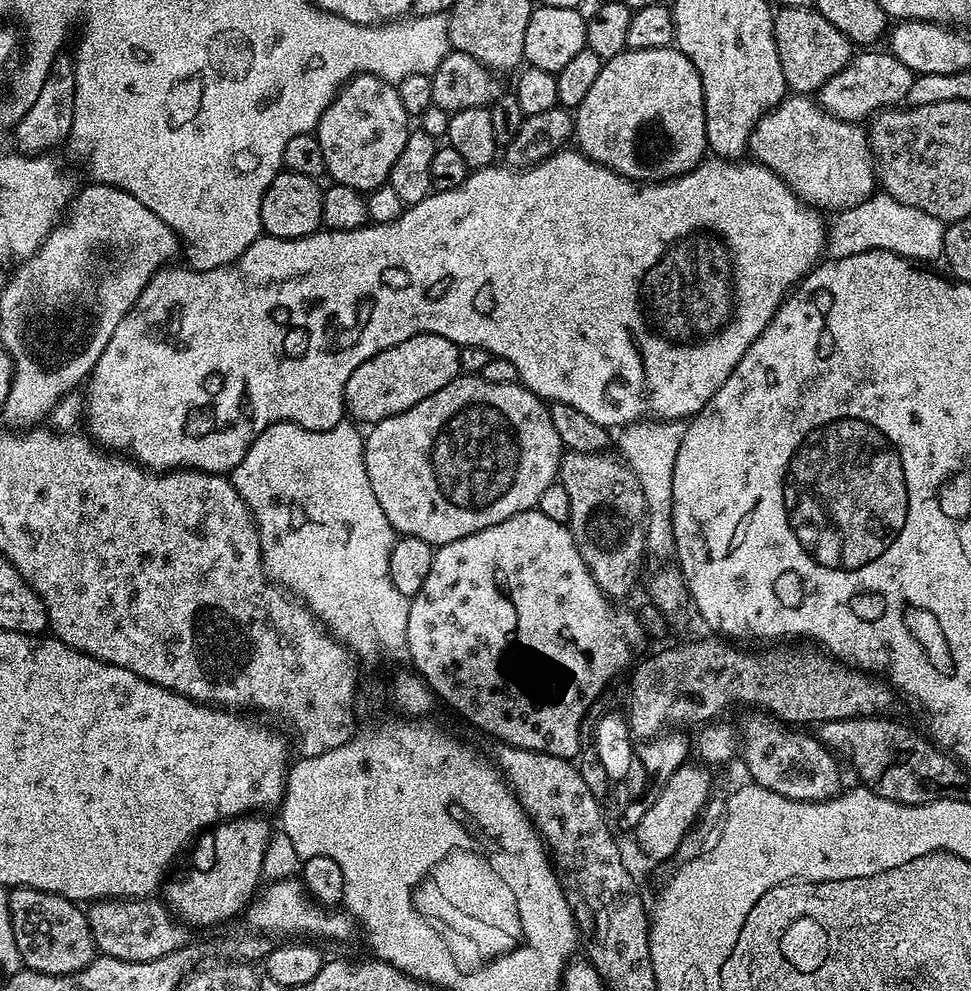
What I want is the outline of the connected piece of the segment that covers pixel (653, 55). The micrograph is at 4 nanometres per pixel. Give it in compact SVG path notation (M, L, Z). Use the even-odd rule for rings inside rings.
M675 47L633 48L604 61L594 87L574 109L574 140L585 156L628 180L658 184L684 176L705 159L708 146L702 82L694 66Z

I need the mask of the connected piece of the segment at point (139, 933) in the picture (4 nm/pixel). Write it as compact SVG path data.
M156 898L98 900L86 913L95 947L103 955L113 956L119 960L146 962L162 958L162 954L170 954L183 948L190 940L189 929L175 919L167 907Z

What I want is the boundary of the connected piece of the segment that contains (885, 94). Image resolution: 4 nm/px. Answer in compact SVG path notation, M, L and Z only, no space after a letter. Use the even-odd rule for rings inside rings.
M864 50L861 56L860 53L853 55L851 62L842 71L827 80L818 93L820 107L840 120L864 122L885 108L907 101L914 74L902 66L902 62L898 62L891 52L876 51L880 50Z

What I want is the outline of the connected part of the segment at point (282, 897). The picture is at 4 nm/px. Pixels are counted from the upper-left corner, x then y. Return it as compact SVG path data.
M299 879L274 880L253 899L246 909L248 924L253 933L269 938L304 938L302 936L321 936L324 940L352 940L358 936L358 925L347 911L339 907L325 908L308 895L307 888Z

